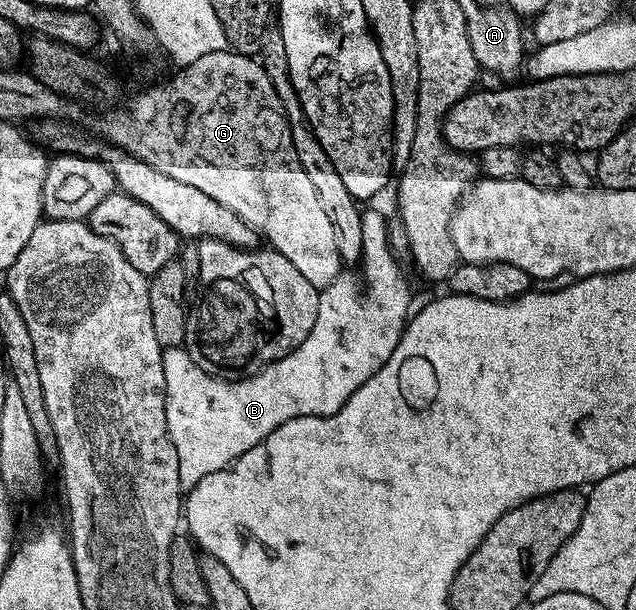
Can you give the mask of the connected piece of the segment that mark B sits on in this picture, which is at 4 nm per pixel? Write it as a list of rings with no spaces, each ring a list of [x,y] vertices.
[[[362,210],[360,232],[363,233],[362,282],[366,285],[366,294],[362,294],[362,286],[354,278],[340,276],[318,296],[318,315],[316,324],[312,324],[312,332],[297,346],[292,353],[276,360],[271,366],[264,366],[257,374],[249,378],[227,380],[213,378],[206,374],[188,356],[182,346],[167,346],[162,352],[164,364],[164,384],[166,385],[166,423],[172,444],[176,448],[176,460],[180,460],[180,484],[183,491],[189,492],[204,476],[212,472],[220,472],[231,466],[248,448],[256,448],[256,444],[264,441],[272,431],[280,428],[280,424],[288,424],[288,420],[296,420],[304,416],[320,416],[326,418],[335,414],[392,356],[396,344],[400,344],[400,336],[406,330],[406,323],[411,317],[410,288],[402,279],[402,272],[397,262],[390,258],[390,244],[386,240],[386,218],[378,210]]]

